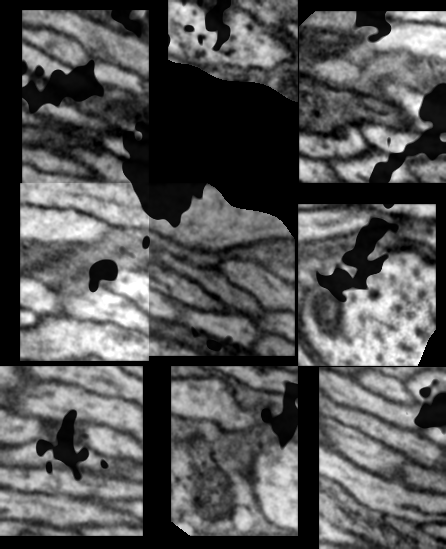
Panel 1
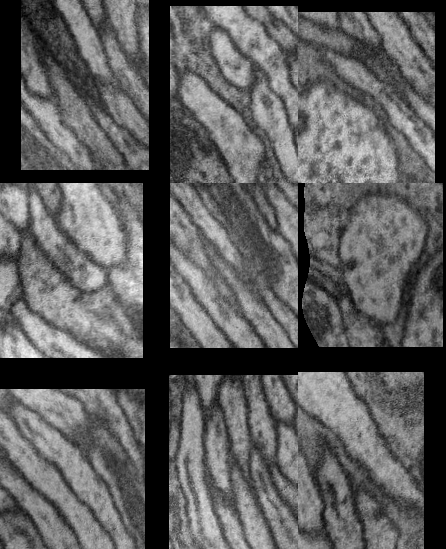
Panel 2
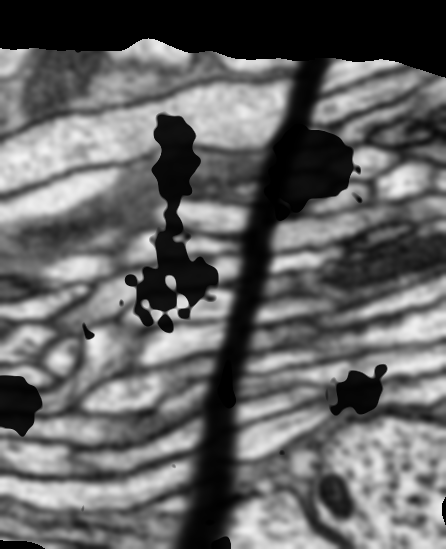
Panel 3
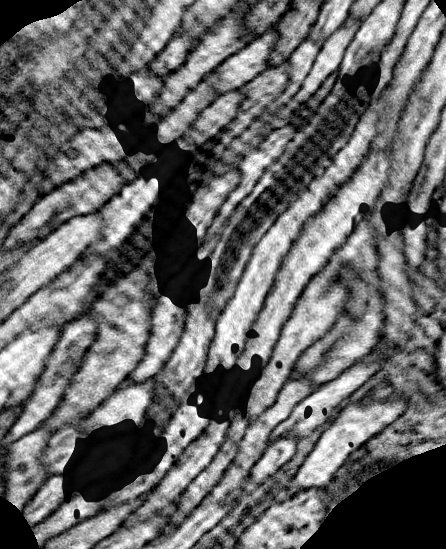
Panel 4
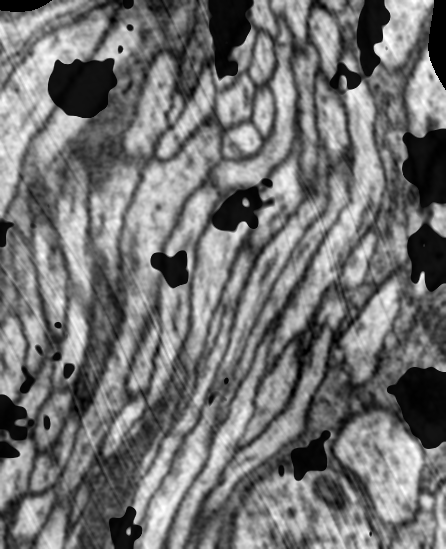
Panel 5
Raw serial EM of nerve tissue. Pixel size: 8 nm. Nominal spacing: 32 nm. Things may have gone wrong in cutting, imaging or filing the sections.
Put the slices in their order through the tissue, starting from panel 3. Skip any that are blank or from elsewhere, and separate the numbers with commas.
3, 1, 5, 2, 4

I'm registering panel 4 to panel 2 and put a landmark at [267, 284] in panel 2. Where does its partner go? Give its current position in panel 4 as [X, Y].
[388, 50]

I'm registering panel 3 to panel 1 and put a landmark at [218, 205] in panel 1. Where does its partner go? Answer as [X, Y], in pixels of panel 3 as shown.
[245, 98]

